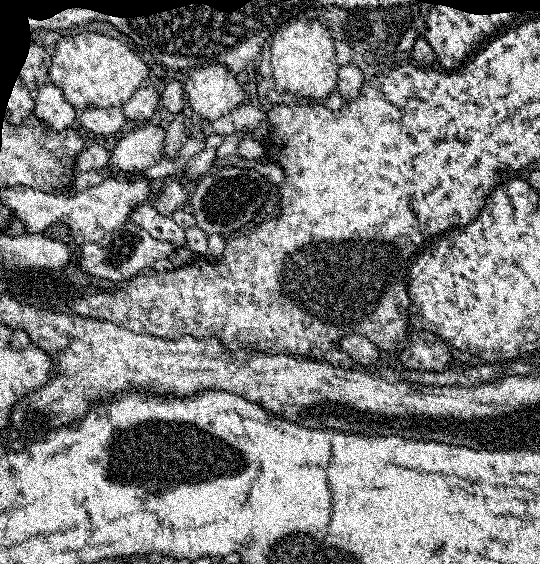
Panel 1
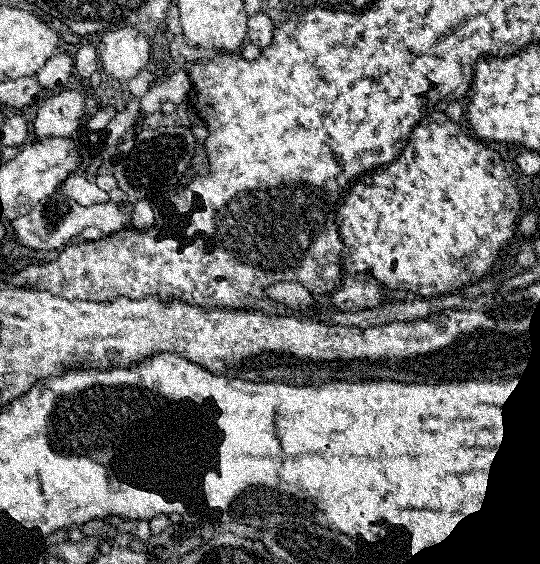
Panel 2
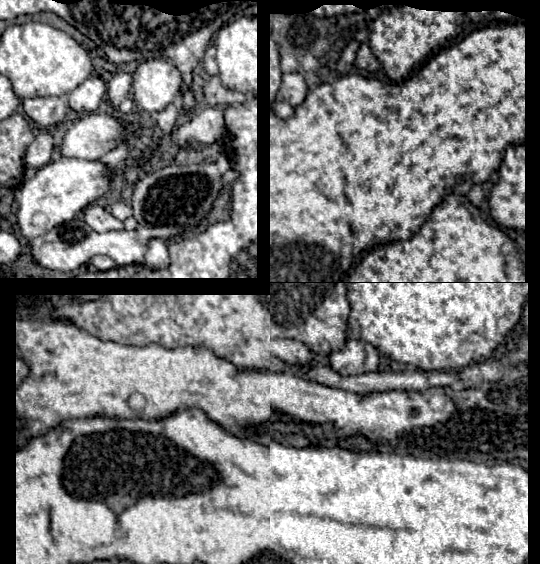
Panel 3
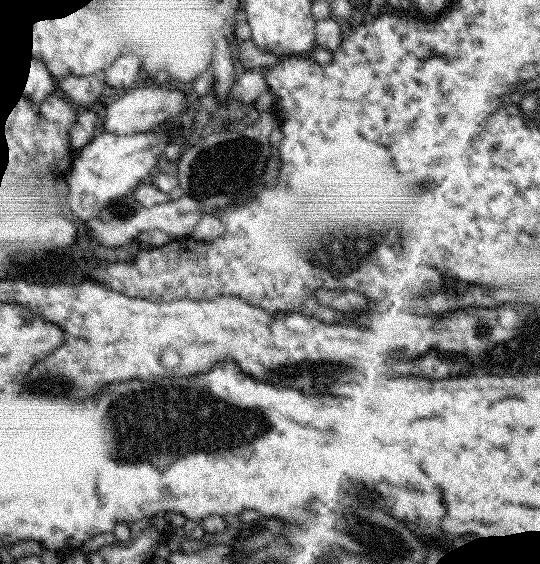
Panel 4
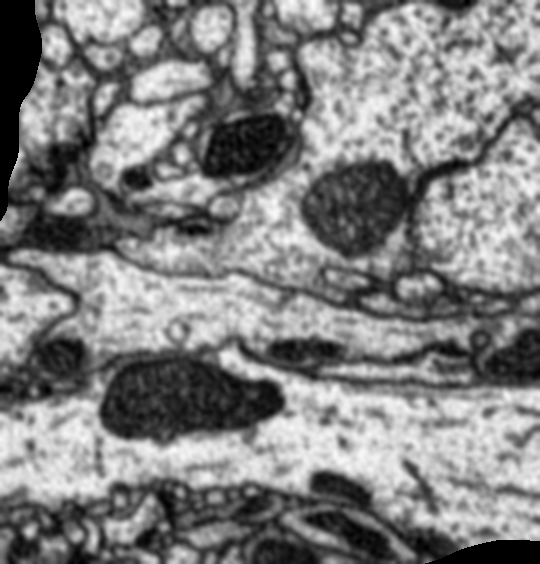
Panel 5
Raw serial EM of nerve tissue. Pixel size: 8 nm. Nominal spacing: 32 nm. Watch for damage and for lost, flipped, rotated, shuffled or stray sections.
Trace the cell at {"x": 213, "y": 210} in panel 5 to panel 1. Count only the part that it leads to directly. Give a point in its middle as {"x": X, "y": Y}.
{"x": 217, "y": 243}

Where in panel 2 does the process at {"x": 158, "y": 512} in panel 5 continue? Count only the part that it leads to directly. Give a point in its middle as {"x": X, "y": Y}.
{"x": 85, "y": 552}

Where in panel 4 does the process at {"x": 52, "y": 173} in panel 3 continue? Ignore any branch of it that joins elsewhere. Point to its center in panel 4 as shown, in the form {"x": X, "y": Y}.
{"x": 111, "y": 167}

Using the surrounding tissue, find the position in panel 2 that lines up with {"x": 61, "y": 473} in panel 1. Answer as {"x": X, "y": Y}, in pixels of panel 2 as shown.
{"x": 10, "y": 448}

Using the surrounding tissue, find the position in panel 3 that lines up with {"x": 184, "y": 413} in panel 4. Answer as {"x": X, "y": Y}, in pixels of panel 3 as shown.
{"x": 145, "y": 458}

